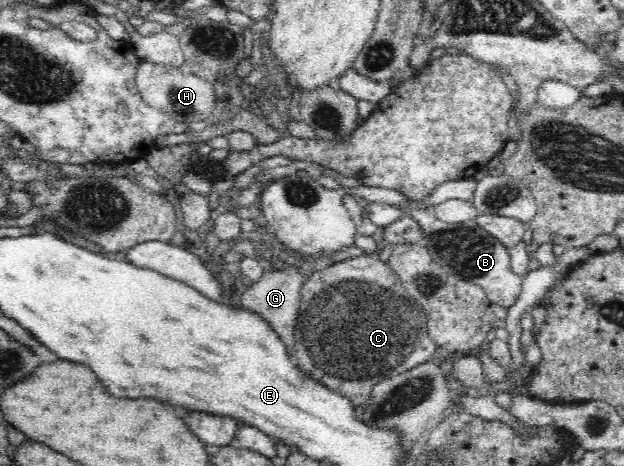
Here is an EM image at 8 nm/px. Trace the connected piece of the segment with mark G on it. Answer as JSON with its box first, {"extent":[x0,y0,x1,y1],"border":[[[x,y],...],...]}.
{"extent":[237,265,308,354],"border":[[[288,265],[285,268],[265,272],[263,277],[250,285],[243,293],[243,299],[237,299],[238,306],[251,313],[256,313],[270,327],[285,345],[287,354],[295,353],[294,336],[297,319],[299,317],[299,307],[301,302],[301,289],[308,280],[308,276],[301,273],[299,265]]]}

